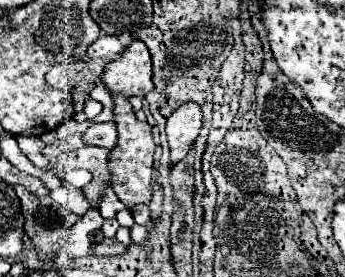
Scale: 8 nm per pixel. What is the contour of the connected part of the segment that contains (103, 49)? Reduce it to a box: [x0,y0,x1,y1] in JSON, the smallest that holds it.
[87,35,123,61]

